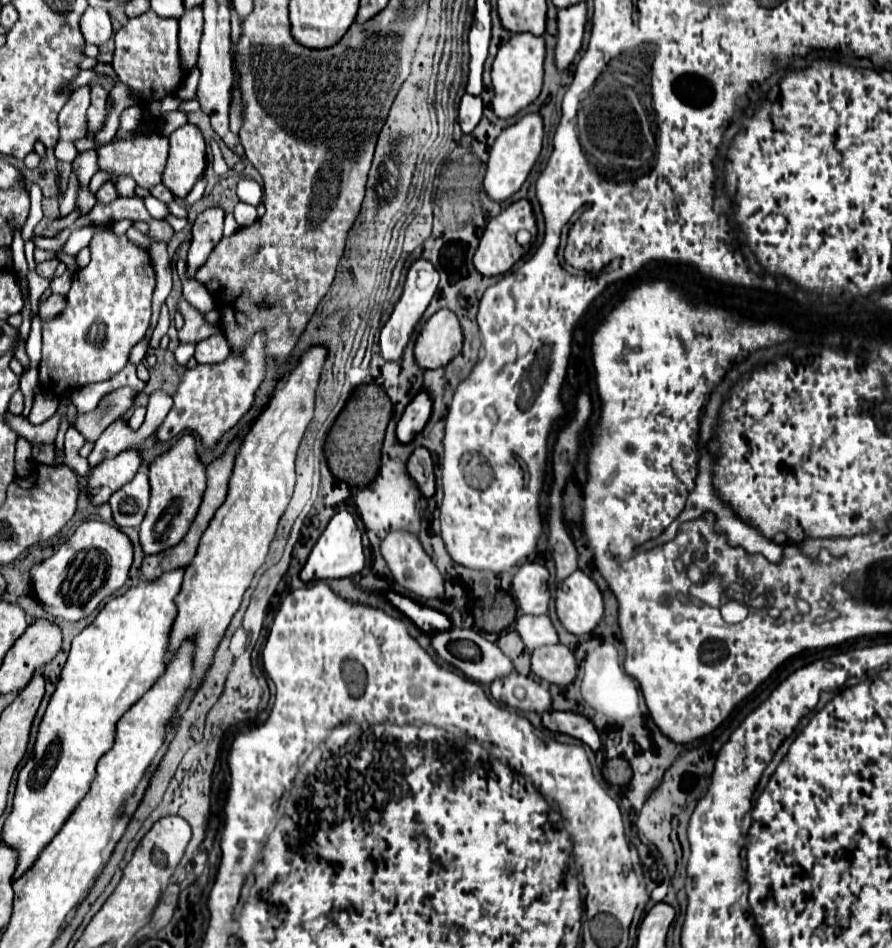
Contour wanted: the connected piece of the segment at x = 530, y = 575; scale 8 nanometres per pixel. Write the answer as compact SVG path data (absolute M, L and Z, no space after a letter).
M525 563L513 577L513 593L519 605L519 611L529 615L543 615L549 609L551 595L545 591L549 571L539 563Z

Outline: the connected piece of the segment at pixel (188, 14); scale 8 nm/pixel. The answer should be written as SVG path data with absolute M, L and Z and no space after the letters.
M193 7L191 11L185 11L179 19L179 51L181 61L187 71L197 63L199 53L199 39L203 33L203 7Z

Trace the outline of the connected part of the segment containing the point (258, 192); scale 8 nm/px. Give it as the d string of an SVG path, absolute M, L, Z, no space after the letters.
M242 179L237 184L237 195L243 202L257 206L262 199L263 188L255 180Z

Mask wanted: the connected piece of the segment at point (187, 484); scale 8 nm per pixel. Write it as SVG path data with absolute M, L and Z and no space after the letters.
M181 435L169 451L155 457L155 461L149 465L149 483L151 503L139 529L139 541L145 555L177 545L197 515L205 491L205 465L199 459L193 435Z

